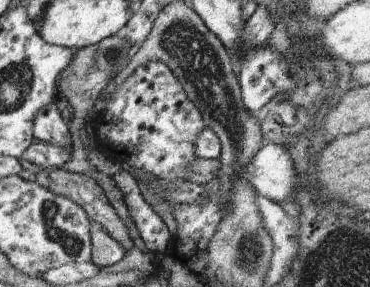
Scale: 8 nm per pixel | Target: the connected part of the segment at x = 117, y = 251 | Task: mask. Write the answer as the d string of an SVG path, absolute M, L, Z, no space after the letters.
M92 224L91 229L91 261L99 267L118 263L124 257L125 249L98 224Z

